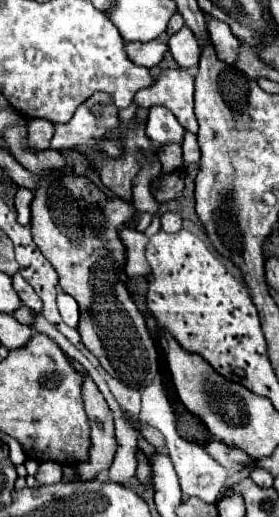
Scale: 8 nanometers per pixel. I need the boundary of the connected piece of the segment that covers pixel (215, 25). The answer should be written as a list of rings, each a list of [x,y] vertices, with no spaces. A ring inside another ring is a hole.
[[[210,19],[208,21],[208,33],[212,39],[212,45],[216,49],[216,55],[220,61],[234,65],[238,59],[238,49],[240,49],[240,41],[232,35],[232,31],[228,29],[228,25],[224,25],[222,21]]]

